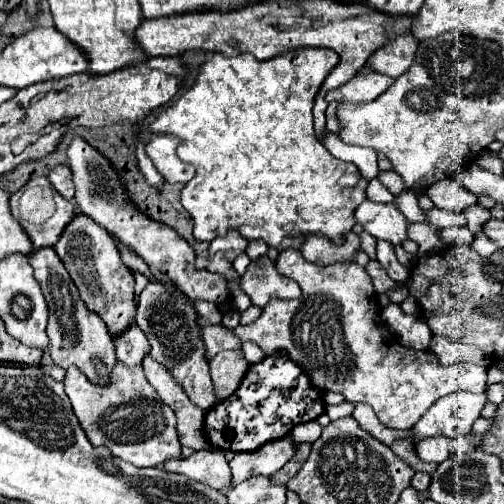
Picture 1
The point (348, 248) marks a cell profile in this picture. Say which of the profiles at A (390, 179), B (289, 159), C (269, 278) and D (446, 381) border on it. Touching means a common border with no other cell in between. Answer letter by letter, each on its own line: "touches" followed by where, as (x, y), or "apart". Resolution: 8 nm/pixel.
A: apart
B: touches (324, 235)
C: apart
D: touches (321, 265)

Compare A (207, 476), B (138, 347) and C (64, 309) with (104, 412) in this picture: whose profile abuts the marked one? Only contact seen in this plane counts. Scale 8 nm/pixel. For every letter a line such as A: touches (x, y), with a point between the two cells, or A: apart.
A: touches (167, 459)
B: touches (127, 363)
C: touches (91, 379)

